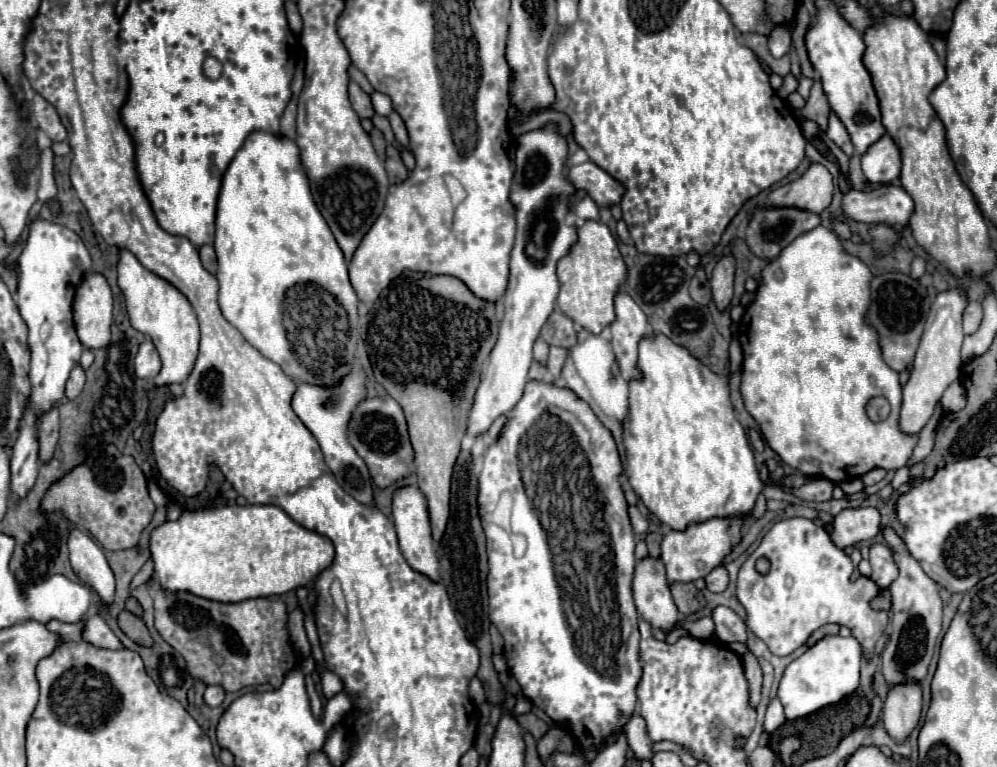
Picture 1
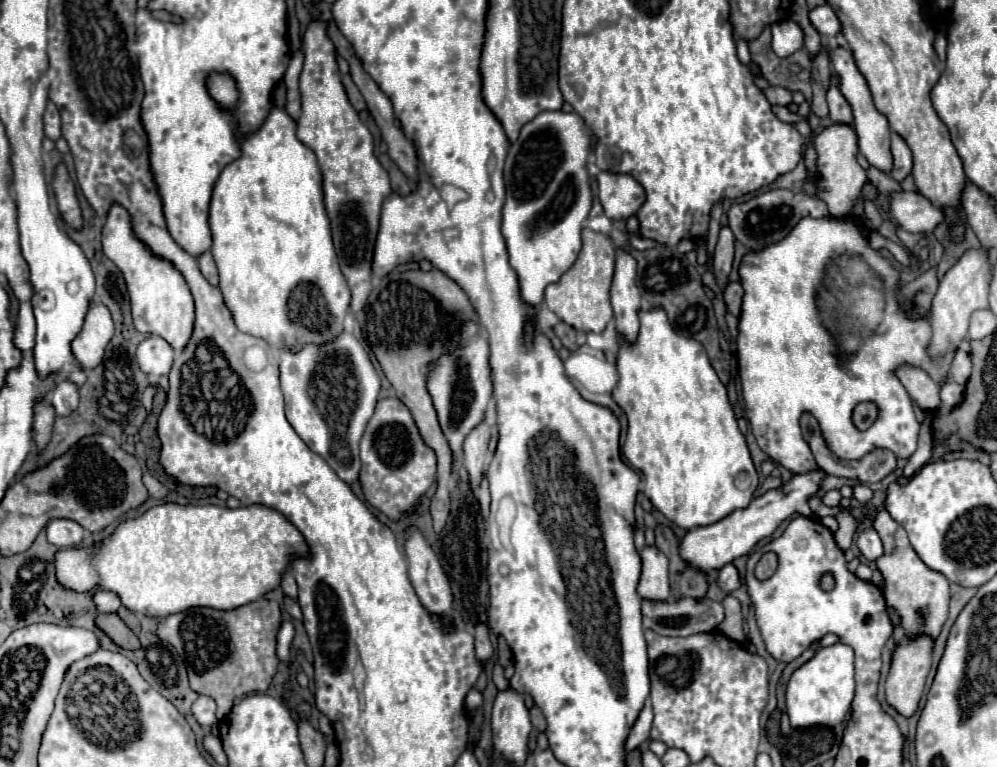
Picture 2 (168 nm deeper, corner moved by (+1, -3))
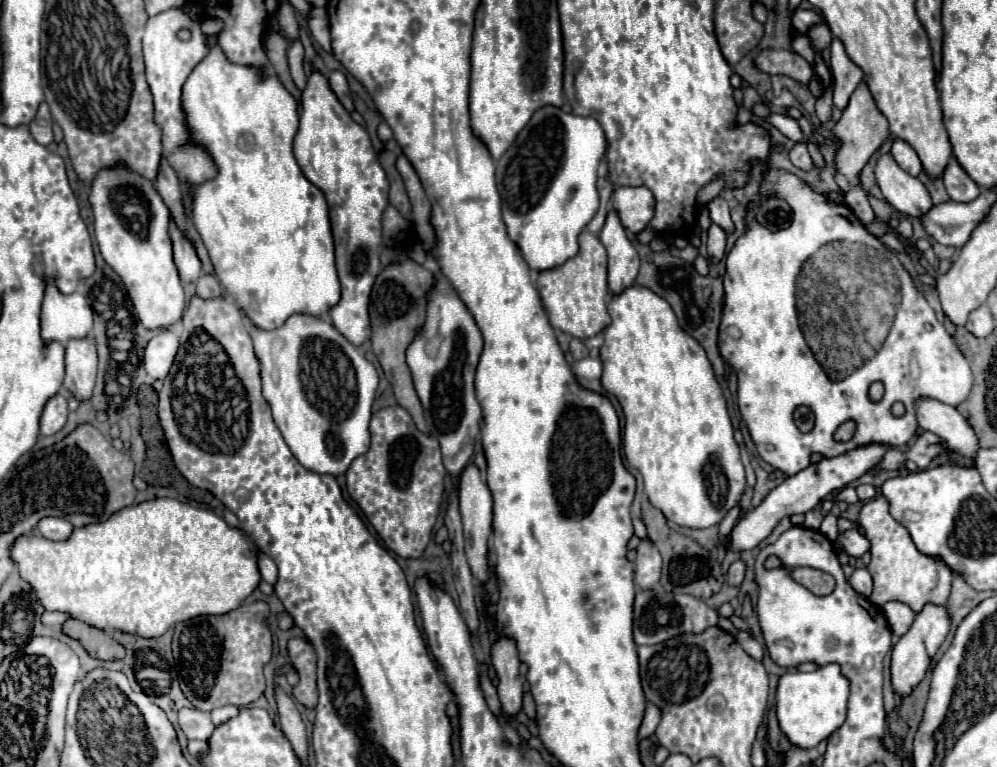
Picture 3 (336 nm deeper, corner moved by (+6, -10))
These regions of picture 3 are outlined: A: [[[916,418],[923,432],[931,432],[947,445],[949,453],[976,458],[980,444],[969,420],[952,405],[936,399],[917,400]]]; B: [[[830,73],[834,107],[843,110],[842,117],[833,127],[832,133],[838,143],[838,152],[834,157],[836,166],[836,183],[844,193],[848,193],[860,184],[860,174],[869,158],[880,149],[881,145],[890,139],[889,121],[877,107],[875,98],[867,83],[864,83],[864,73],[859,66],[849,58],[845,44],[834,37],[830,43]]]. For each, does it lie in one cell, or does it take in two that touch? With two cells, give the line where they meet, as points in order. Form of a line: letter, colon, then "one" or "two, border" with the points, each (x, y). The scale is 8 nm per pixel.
A: one
B: two, border (863, 82), (851, 93), (844, 110)

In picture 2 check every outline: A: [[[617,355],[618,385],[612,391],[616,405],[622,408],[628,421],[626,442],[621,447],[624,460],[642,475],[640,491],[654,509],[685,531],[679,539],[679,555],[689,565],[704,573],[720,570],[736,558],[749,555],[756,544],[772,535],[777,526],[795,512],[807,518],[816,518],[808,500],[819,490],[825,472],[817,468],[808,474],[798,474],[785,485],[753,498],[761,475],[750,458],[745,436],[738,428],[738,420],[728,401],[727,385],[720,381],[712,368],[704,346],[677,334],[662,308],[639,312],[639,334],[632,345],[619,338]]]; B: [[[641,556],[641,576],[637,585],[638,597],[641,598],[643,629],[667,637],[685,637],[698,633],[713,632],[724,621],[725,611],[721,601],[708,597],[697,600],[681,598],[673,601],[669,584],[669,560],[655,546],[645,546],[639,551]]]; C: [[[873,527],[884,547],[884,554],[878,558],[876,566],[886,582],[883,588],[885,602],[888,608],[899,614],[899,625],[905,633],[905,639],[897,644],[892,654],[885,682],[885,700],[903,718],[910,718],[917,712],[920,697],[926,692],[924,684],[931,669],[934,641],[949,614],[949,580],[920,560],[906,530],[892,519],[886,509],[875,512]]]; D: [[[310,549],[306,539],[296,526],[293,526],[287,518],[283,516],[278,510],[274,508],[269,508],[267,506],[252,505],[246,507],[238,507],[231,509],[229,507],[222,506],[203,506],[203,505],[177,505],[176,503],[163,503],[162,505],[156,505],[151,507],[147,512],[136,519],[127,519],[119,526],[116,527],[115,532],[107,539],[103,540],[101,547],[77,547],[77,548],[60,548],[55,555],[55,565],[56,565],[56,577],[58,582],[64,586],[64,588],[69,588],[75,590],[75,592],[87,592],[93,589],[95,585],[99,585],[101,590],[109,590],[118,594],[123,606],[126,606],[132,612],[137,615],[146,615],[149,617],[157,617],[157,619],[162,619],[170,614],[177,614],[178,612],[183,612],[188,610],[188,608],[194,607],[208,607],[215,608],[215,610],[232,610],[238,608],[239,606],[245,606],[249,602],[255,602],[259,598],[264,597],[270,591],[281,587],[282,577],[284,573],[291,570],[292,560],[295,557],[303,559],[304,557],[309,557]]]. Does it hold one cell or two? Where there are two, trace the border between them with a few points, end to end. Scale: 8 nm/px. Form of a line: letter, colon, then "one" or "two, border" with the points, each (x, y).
A: two, border (753, 498), (745, 507), (734, 509), (712, 523), (691, 527), (685, 531)
B: two, border (671, 600), (649, 601), (643, 599), (641, 601)
C: two, border (905, 639), (926, 635), (933, 641)
D: one

